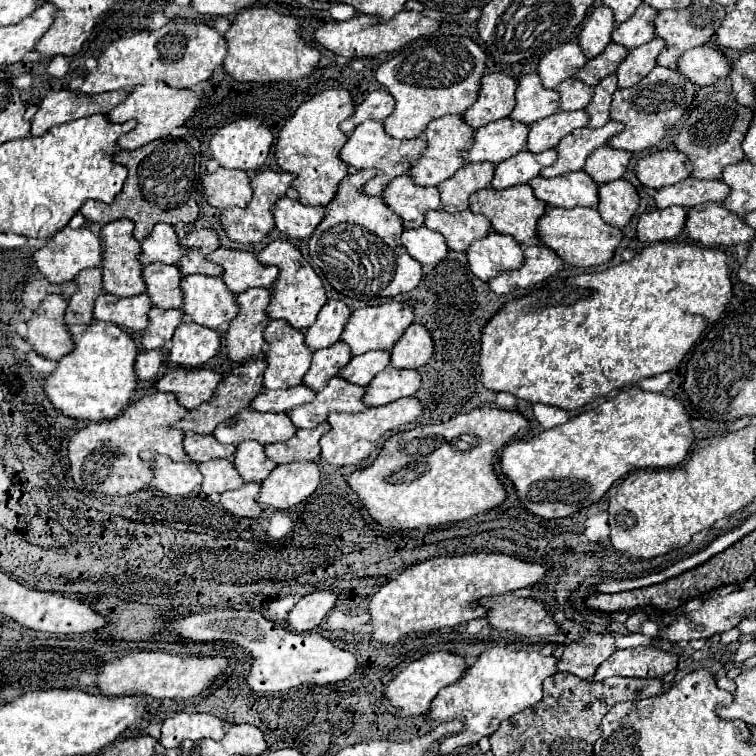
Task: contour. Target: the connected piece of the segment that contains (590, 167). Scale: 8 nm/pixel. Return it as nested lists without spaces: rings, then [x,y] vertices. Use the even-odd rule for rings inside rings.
[[[601,146],[589,156],[583,170],[589,172],[593,176],[593,180],[597,180],[597,184],[605,184],[605,182],[623,178],[623,174],[629,168],[629,160],[631,160],[631,154],[625,150]]]

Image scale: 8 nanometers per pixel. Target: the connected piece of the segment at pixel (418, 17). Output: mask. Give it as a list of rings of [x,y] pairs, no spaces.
[[[403,10],[399,14],[395,14],[391,20],[377,20],[375,16],[363,16],[357,14],[351,20],[345,22],[333,22],[333,24],[325,24],[315,32],[315,40],[325,46],[327,50],[339,54],[339,56],[347,56],[347,58],[357,58],[357,56],[377,56],[381,52],[395,52],[399,48],[403,48],[407,42],[417,40],[419,36],[425,34],[433,34],[441,28],[441,24],[433,18],[423,16],[421,12],[409,12]]]

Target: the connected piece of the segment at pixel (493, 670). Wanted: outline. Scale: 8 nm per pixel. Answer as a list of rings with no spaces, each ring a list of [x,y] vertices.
[[[496,646],[485,650],[459,682],[443,688],[431,704],[429,718],[433,720],[461,718],[463,720],[463,730],[459,734],[447,736],[439,752],[447,754],[459,746],[479,742],[483,736],[491,736],[503,720],[541,702],[543,680],[547,676],[553,676],[555,672],[557,672],[555,656],[543,656],[535,650],[513,650],[509,646]]]

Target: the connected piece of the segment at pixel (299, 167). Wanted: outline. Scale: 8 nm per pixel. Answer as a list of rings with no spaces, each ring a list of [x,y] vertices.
[[[331,88],[303,102],[279,132],[275,158],[285,172],[295,176],[293,188],[297,188],[299,200],[303,204],[327,206],[329,200],[333,200],[333,192],[337,192],[337,182],[349,174],[349,166],[339,158],[339,150],[347,140],[347,136],[339,130],[339,124],[353,112],[355,102],[351,92],[343,88]]]

